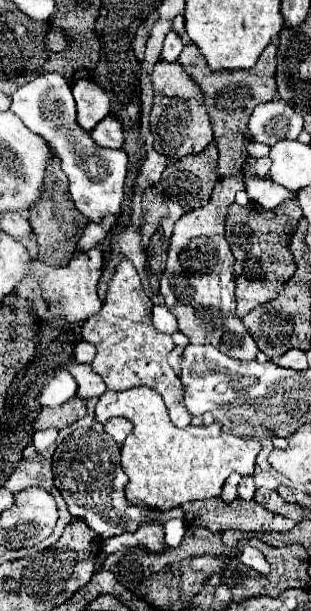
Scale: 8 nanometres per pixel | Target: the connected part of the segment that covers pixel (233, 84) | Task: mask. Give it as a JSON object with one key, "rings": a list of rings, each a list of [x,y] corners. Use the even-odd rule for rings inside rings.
{"rings":[[[269,44],[263,52],[261,58],[257,60],[257,66],[253,66],[253,70],[229,70],[229,72],[209,72],[205,66],[205,60],[201,58],[201,52],[197,50],[197,46],[185,46],[181,56],[179,56],[179,64],[185,70],[185,74],[189,74],[201,88],[203,94],[203,102],[213,126],[213,134],[215,134],[215,142],[217,142],[217,150],[219,150],[219,160],[217,160],[217,174],[221,178],[227,176],[241,176],[243,174],[243,162],[247,160],[247,146],[253,140],[251,132],[247,128],[249,116],[253,112],[253,108],[261,102],[269,102],[275,98],[275,54],[277,54],[277,46]]]}

